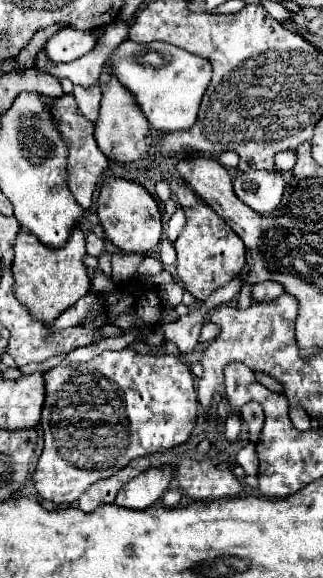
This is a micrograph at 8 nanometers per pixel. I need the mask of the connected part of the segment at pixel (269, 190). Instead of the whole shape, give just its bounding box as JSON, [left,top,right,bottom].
[234,170,284,214]

